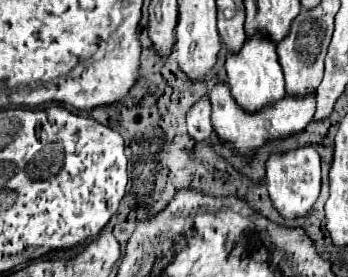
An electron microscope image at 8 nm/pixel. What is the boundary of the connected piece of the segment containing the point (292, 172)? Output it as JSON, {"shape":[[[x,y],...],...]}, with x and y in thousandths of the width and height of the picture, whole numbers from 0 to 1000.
{"shape":[[[874,527],[816,560],[776,560],[764,588],[764,675],[782,740],[816,791],[879,783],[922,686],[922,578],[914,549],[897,527]]]}

